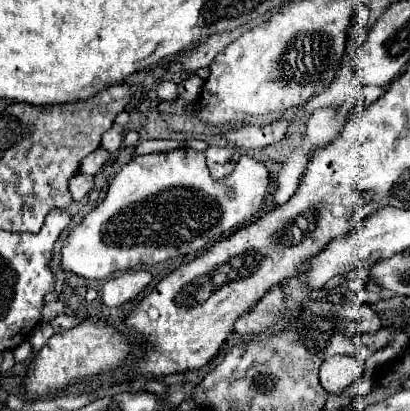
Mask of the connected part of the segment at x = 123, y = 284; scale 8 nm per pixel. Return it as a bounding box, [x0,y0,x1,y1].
[102,270,152,308]

